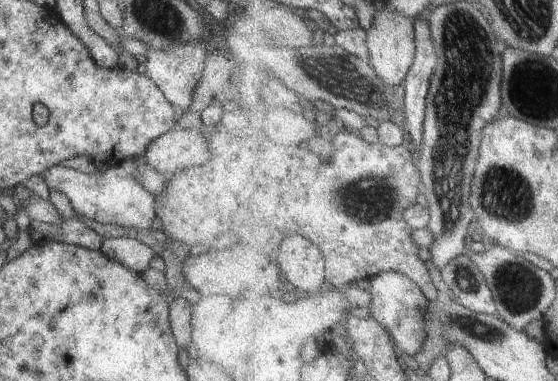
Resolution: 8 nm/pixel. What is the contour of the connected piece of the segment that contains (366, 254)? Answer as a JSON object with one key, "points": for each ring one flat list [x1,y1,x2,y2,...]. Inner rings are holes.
{"points":[[238,114,230,125,220,126,212,132,215,135,207,141,211,157,207,163,191,169,181,169,167,179,164,190,159,196,155,196,155,206,159,209,156,209,156,215,162,221,163,229,160,234,163,239,174,248,183,247,187,251,200,250,191,245,221,249,231,243,245,243,247,247,255,247,257,251,261,247,265,255,277,255,277,247,283,243,283,239,299,233,311,239,323,252,329,287,344,290,359,279,371,280,383,272,401,272,418,283,430,301,443,298,427,271,427,265,419,260,420,247,413,239,412,227,404,220,404,211,417,204,417,197,424,187,414,150,407,149,402,144,387,145,381,140,377,144,369,144,356,132,346,128,344,132,328,131,333,140,334,151,331,158,324,160,303,147,283,147,277,142,273,143,261,129,253,131,253,125,261,127,261,123,253,116]]}

